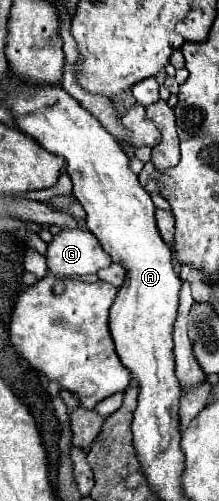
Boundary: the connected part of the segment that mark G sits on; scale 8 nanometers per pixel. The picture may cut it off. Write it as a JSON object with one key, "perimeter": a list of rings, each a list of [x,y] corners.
{"perimeter":[[[86,228],[62,230],[52,238],[46,250],[48,272],[54,276],[84,276],[108,268],[112,260]]]}

